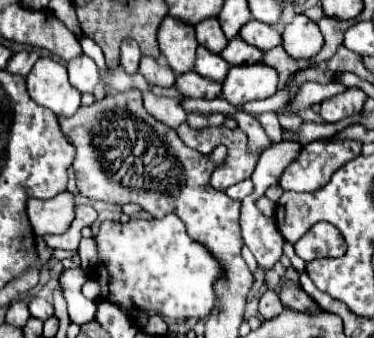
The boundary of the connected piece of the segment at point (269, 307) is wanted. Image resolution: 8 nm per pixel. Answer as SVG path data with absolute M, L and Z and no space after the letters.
M271 289L265 291L263 297L259 299L259 313L261 313L265 319L271 319L271 317L279 315L283 309L285 309L285 307L283 307L279 295L277 295L275 291L271 291Z

